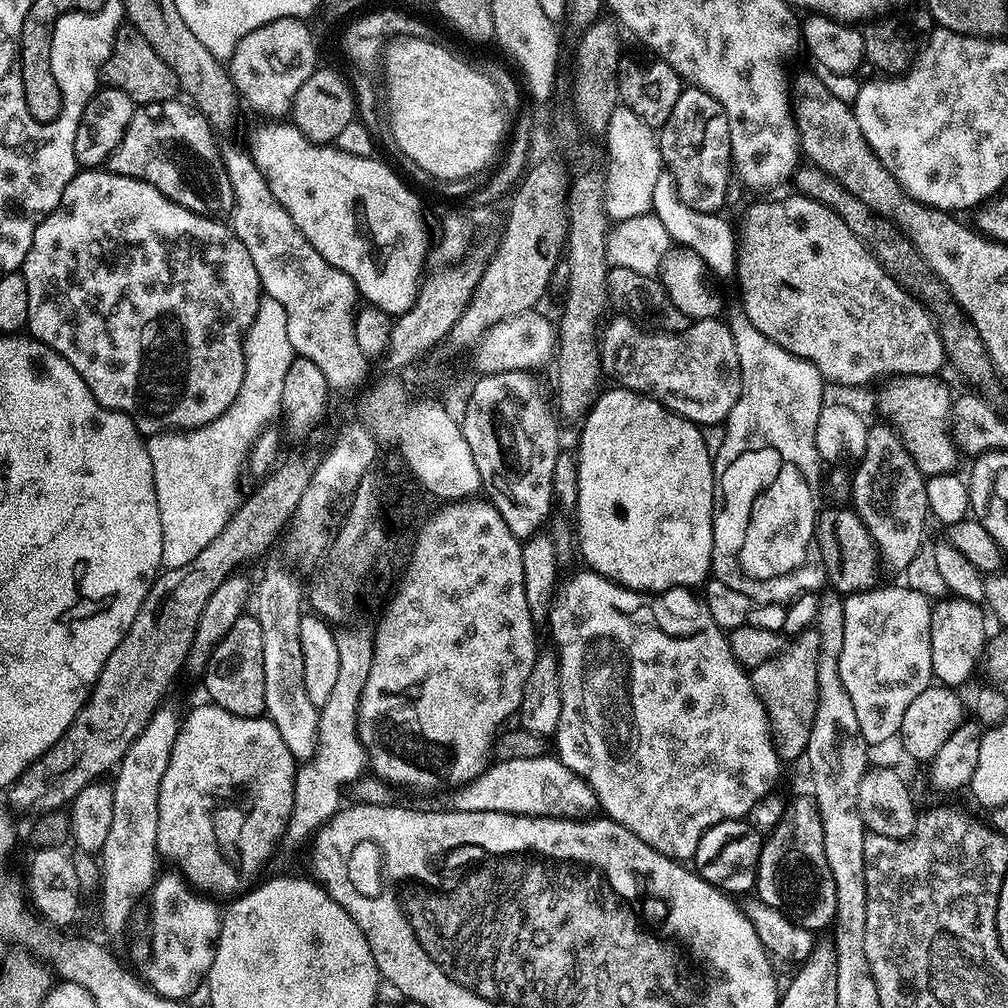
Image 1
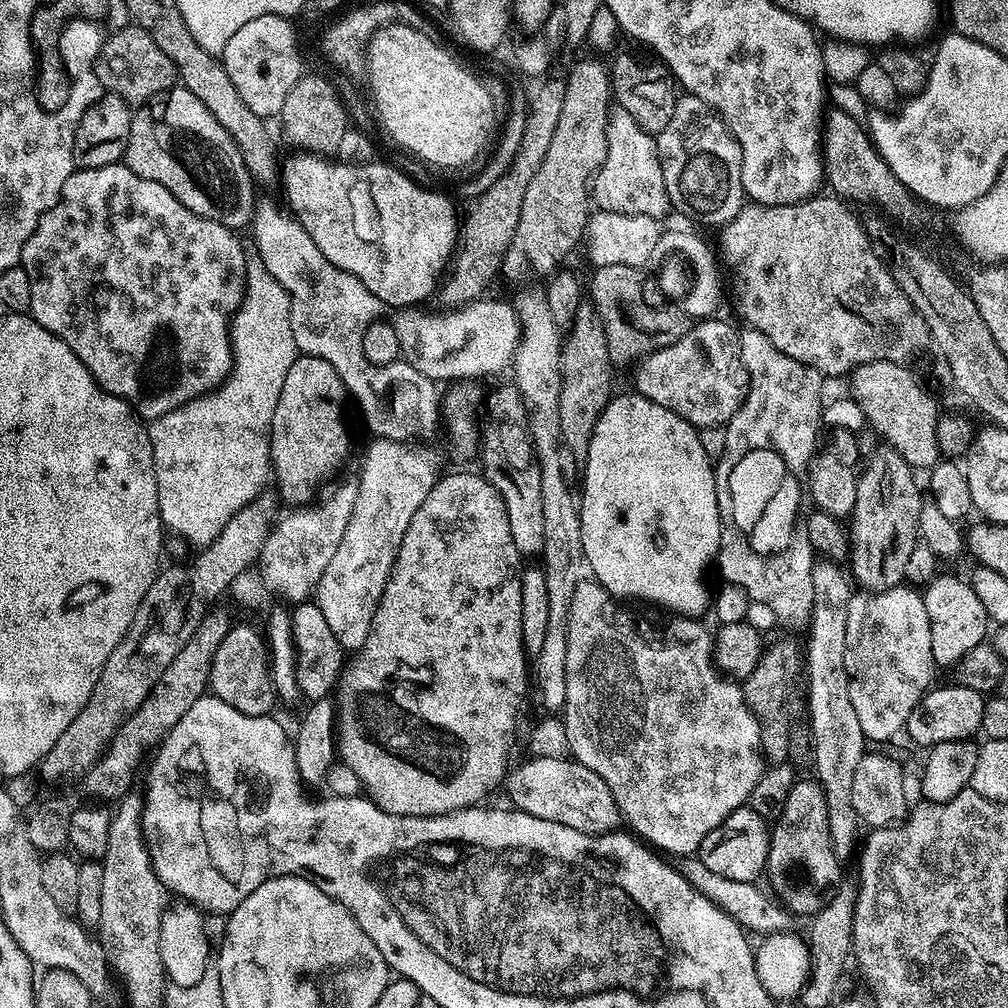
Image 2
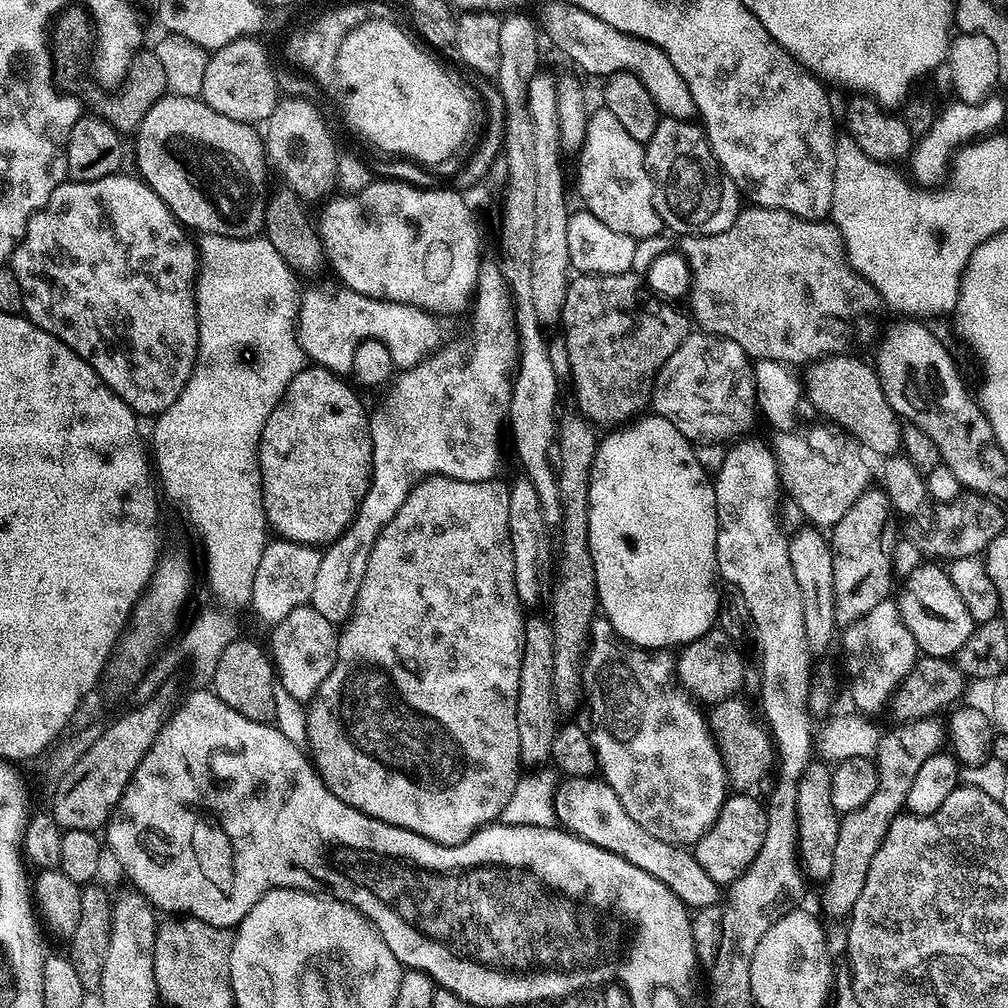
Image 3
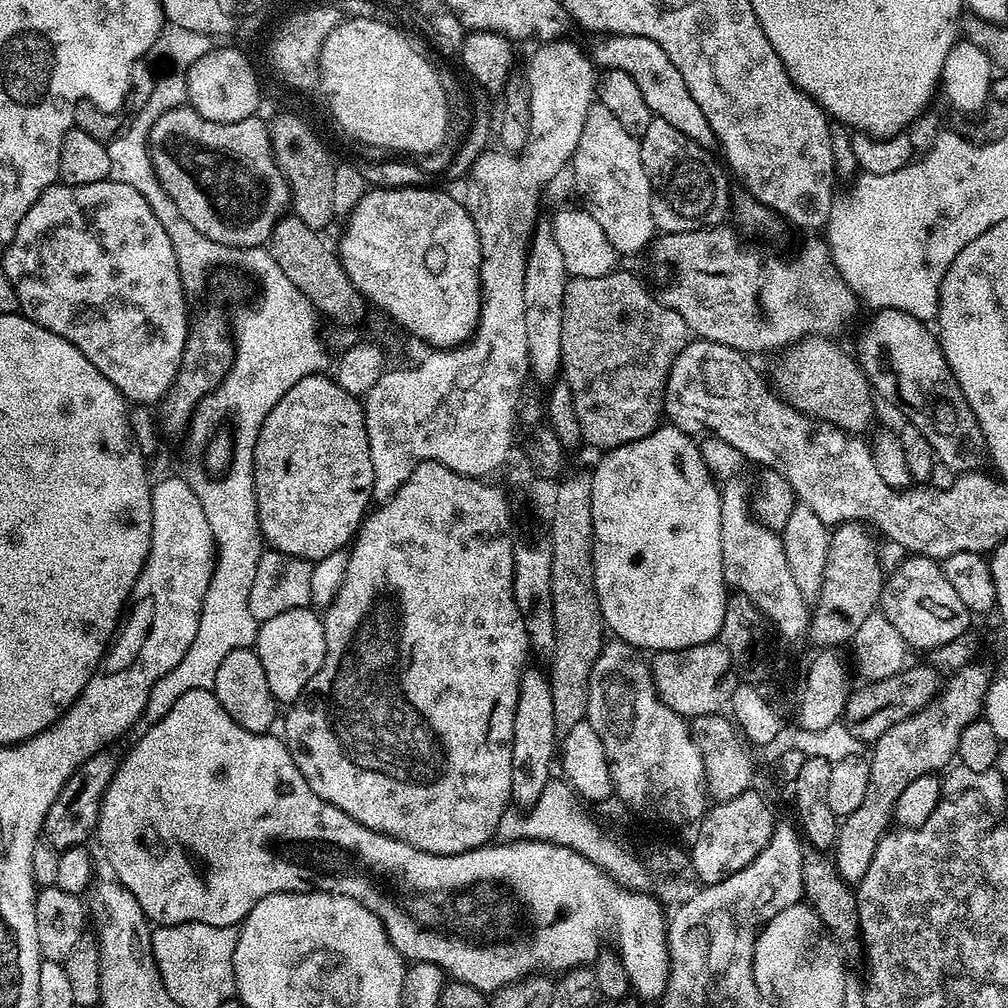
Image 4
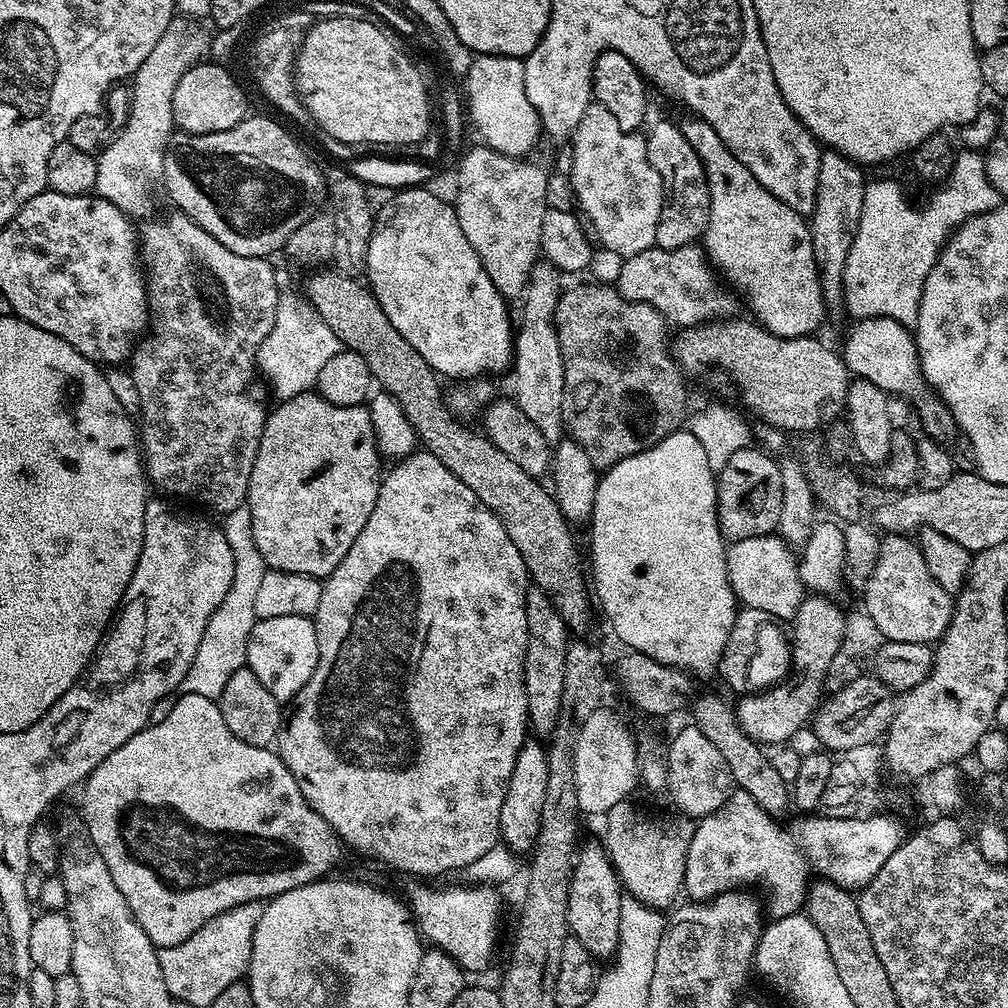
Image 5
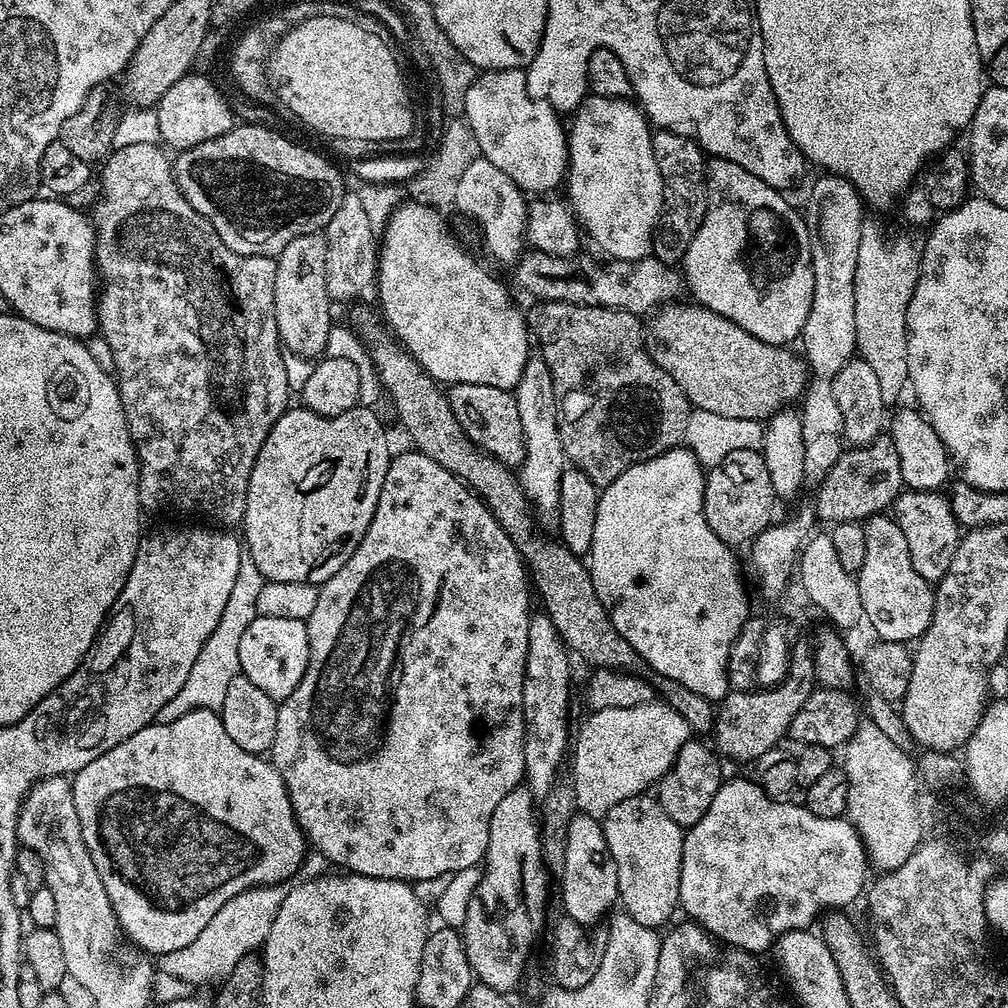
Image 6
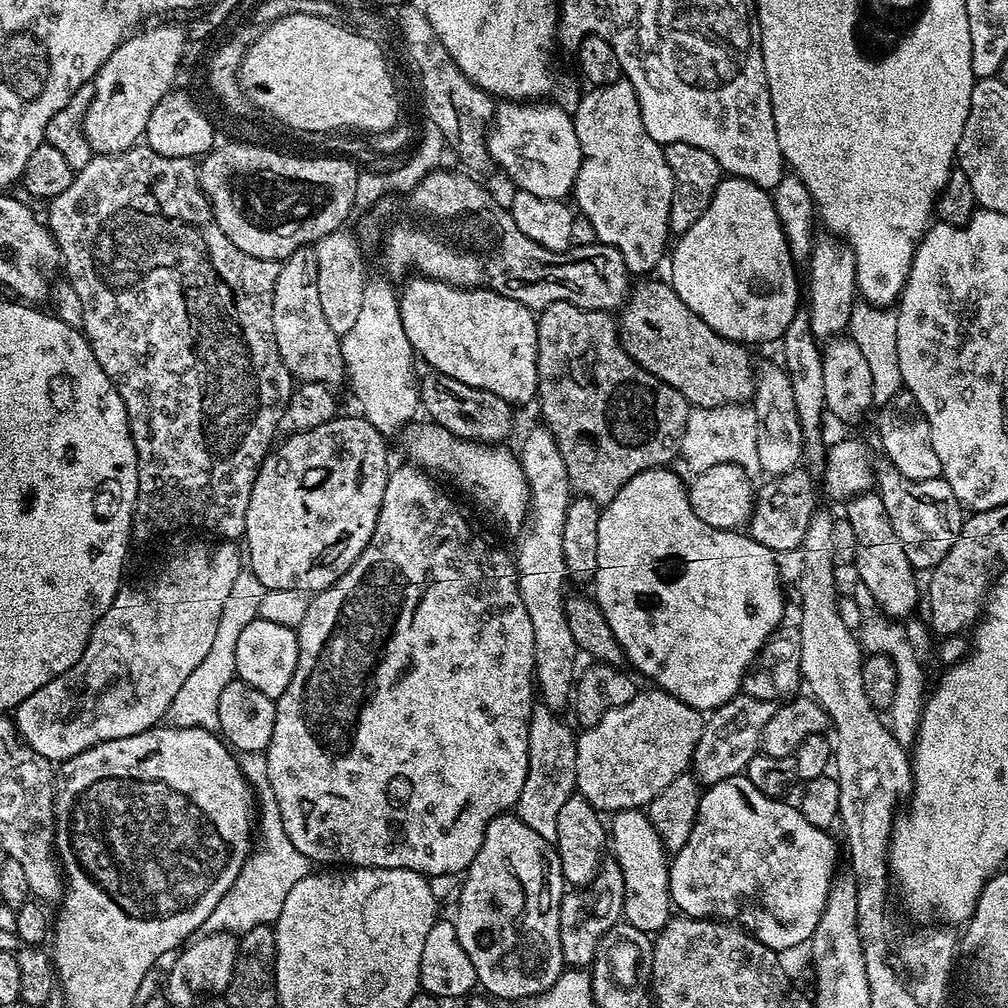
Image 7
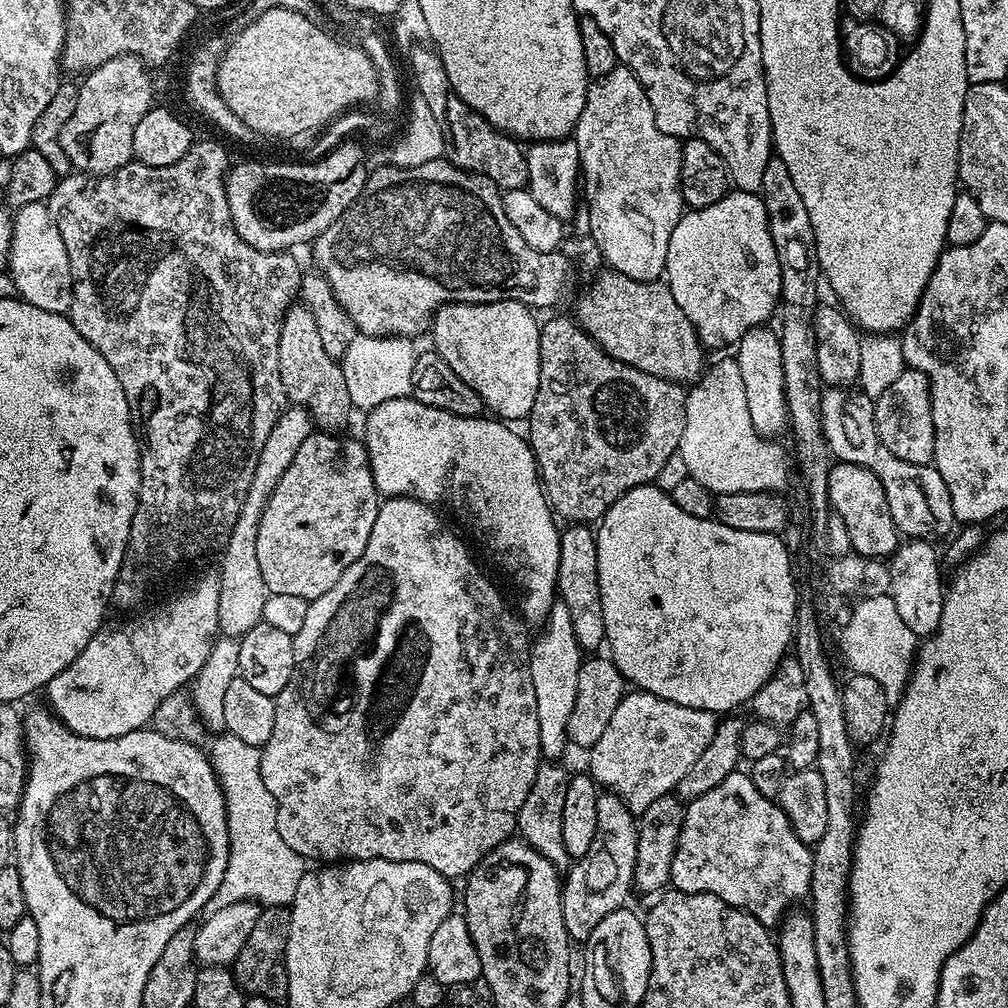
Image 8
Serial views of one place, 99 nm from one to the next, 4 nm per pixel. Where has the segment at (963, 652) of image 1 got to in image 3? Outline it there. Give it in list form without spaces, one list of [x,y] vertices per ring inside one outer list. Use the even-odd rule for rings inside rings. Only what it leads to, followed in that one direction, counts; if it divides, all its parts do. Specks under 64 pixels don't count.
[[[923,562],[913,573],[905,577],[900,585],[898,588],[900,614],[913,634],[919,651],[925,656],[955,657],[956,652],[966,642],[966,638],[970,638],[974,621],[966,602],[954,588],[949,573],[939,563]]]

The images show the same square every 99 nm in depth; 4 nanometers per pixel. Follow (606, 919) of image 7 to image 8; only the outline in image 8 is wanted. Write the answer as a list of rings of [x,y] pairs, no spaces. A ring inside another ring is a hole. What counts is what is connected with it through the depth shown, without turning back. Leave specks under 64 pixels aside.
[[[611,794],[598,795],[598,830],[594,830],[594,842],[590,842],[590,850],[579,857],[567,869],[562,880],[562,918],[568,931],[568,939],[572,942],[584,942],[590,938],[594,926],[606,915],[625,907],[629,902],[628,895],[633,895],[634,870],[636,869],[636,833],[638,820],[634,813],[623,804],[618,797]]]

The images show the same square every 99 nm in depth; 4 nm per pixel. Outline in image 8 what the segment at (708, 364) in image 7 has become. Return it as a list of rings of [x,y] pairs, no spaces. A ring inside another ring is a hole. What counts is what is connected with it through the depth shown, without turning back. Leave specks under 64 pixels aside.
[[[603,271],[593,278],[592,285],[580,297],[575,297],[574,319],[580,328],[586,330],[594,342],[598,342],[603,352],[626,366],[634,366],[634,370],[654,374],[663,380],[672,380],[681,386],[699,380],[706,368],[706,349],[700,343],[700,335],[694,330],[690,318],[682,314],[682,306],[674,302],[674,294],[670,294],[667,283],[660,280],[635,280],[626,278],[626,274],[621,272]]]

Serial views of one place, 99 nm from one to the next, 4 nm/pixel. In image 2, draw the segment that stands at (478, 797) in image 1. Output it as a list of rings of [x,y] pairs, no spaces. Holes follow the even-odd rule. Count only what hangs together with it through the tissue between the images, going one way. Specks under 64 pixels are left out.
[[[569,757],[528,758],[524,764],[516,765],[505,775],[504,791],[519,811],[543,821],[554,821],[583,833],[613,831],[622,820],[617,803],[610,788],[598,774]]]

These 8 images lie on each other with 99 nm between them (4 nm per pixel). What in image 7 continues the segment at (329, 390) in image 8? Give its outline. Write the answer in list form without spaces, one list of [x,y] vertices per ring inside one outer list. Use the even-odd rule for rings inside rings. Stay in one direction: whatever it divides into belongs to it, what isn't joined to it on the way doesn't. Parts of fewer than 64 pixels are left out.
[[[315,247],[299,248],[280,264],[278,282],[274,282],[274,338],[286,370],[297,381],[336,386],[345,379],[340,337],[330,330],[322,302],[318,299],[318,258]]]

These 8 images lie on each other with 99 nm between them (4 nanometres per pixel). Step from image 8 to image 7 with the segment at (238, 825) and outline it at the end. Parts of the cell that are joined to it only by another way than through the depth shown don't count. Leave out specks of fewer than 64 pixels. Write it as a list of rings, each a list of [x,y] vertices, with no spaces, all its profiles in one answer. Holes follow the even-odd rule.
[[[241,752],[238,759],[242,774],[248,779],[248,785],[252,787],[254,800],[258,805],[258,847],[249,855],[238,878],[234,878],[234,886],[230,886],[230,890],[222,894],[222,902],[218,902],[210,918],[202,922],[200,932],[205,936],[219,932],[243,934],[254,926],[275,925],[282,914],[282,905],[286,903],[290,890],[294,890],[296,883],[302,882],[302,878],[310,875],[310,862],[306,854],[302,854],[288,841],[288,835],[282,826],[278,798],[274,798],[274,790],[270,786],[266,770],[265,753]]]

